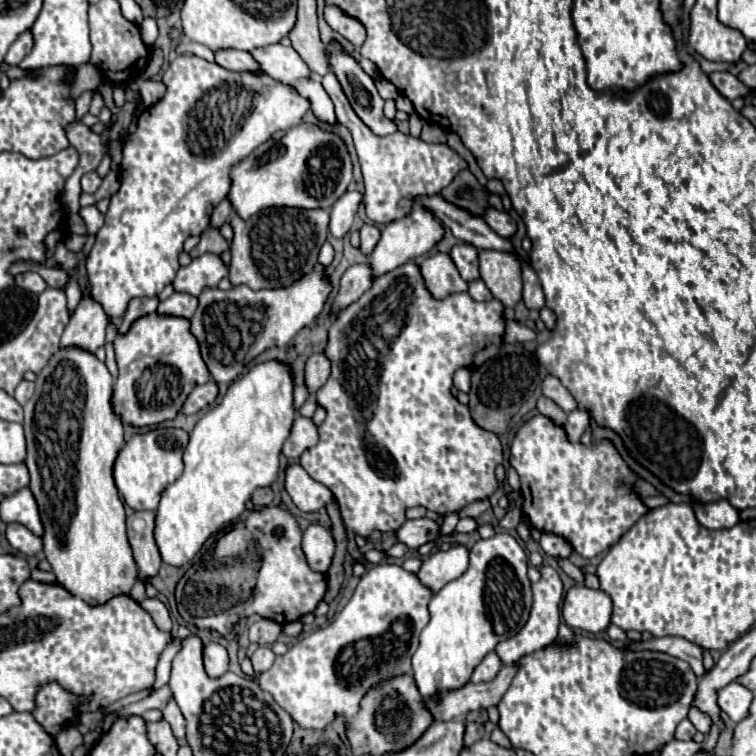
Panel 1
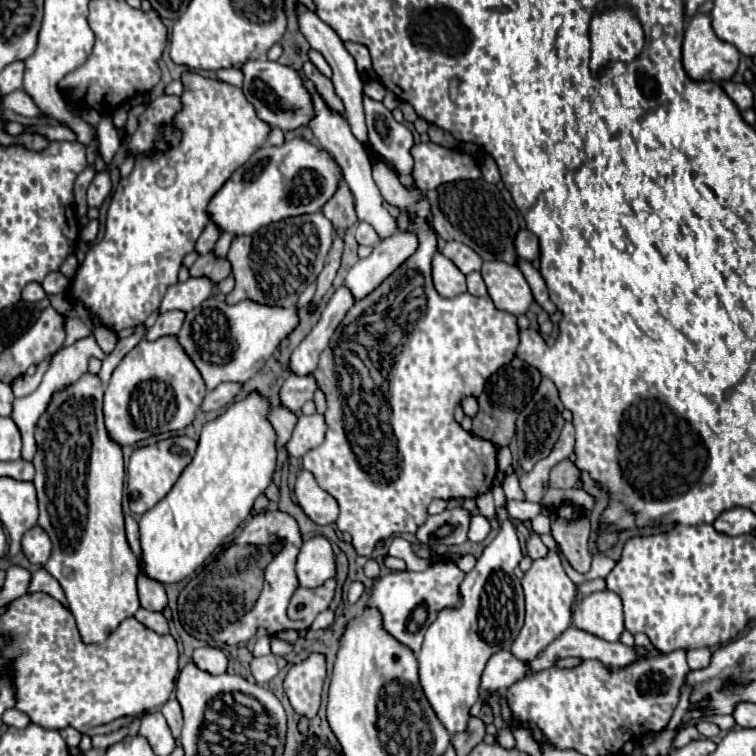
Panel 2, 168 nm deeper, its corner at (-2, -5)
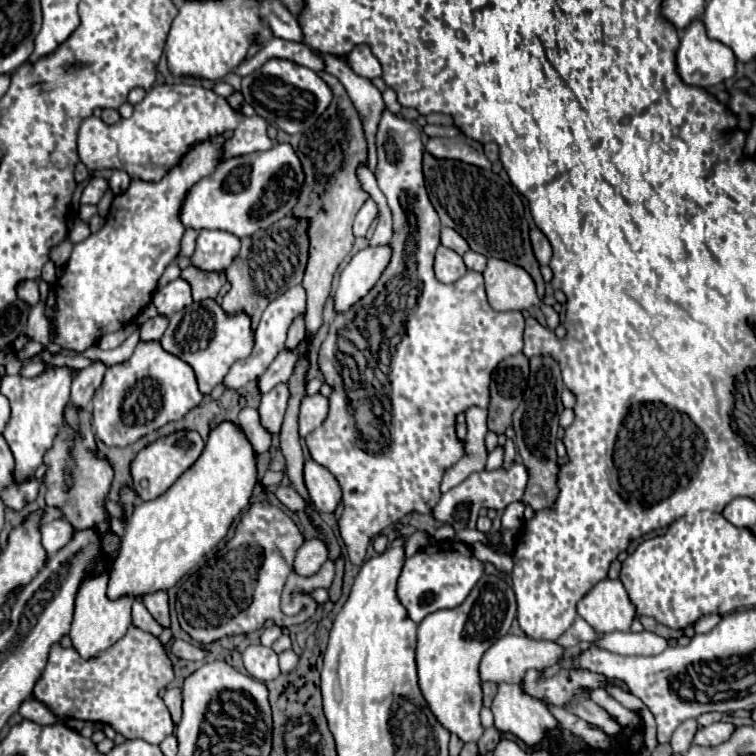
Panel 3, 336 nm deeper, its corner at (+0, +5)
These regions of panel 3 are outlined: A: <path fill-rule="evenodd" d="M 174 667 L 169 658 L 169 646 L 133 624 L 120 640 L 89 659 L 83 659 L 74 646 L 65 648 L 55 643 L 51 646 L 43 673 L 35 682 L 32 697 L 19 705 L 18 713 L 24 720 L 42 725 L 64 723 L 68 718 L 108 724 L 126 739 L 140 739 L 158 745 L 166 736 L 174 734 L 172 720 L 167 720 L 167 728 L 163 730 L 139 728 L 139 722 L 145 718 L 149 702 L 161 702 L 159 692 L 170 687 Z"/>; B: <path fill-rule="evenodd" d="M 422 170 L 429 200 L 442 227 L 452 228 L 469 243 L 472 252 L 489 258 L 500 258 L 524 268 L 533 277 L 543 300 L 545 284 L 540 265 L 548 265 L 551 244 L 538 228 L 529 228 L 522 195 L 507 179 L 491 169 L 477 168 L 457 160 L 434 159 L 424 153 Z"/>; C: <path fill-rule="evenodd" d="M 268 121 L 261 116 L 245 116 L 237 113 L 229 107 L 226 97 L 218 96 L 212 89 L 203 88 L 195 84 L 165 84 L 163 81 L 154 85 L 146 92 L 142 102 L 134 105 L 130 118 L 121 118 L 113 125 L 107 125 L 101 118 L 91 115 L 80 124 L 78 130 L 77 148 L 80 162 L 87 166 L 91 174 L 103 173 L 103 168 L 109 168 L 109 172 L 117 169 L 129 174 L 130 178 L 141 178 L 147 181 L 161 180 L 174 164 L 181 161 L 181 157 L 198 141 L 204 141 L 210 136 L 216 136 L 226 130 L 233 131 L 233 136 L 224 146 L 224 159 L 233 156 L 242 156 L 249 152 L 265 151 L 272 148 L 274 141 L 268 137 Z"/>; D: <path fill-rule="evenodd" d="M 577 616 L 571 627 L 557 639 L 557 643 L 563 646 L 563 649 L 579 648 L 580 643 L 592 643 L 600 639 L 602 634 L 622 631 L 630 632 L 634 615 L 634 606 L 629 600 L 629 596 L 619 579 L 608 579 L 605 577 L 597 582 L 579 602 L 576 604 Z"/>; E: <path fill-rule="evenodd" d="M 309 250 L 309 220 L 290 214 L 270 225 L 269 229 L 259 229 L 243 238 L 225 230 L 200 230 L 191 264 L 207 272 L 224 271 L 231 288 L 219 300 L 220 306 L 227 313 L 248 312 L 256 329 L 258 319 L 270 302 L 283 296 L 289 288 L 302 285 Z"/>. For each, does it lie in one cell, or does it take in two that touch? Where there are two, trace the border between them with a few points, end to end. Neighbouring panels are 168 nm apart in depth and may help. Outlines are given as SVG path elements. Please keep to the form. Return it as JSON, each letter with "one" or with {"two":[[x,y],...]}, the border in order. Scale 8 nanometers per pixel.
{"A":{"two":[[31,697],[40,701],[57,718],[64,721]]},"B":{"two":[[530,229],[528,231],[530,247],[539,265]]},"C":"one","D":{"two":[[577,615],[580,615],[599,635]]},"E":{"two":[[240,238],[239,250],[224,271]]}}

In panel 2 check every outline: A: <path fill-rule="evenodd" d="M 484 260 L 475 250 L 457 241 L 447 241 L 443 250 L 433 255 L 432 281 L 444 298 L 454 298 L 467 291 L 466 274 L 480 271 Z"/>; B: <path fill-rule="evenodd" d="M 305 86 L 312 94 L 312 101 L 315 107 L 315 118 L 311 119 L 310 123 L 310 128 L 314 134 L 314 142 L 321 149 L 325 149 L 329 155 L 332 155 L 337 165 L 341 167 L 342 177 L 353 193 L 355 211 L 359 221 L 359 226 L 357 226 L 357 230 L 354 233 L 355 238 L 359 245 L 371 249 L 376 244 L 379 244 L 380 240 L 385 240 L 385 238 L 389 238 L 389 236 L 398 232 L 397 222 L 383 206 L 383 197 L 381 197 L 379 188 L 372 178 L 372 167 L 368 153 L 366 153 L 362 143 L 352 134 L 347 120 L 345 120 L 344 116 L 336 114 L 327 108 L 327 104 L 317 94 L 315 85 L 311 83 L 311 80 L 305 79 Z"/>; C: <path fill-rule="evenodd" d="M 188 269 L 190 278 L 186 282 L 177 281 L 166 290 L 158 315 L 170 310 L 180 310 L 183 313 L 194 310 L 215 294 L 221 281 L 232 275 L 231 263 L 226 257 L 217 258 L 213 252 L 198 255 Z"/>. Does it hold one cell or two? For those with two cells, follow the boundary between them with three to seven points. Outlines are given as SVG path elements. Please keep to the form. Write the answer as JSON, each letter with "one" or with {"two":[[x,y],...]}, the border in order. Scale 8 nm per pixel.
{"A":{"two":[[440,253],[448,257],[465,274]]},"B":{"two":[[359,221],[366,221],[380,239]]},"C":{"two":[[190,277],[206,276],[212,283],[215,291]]}}

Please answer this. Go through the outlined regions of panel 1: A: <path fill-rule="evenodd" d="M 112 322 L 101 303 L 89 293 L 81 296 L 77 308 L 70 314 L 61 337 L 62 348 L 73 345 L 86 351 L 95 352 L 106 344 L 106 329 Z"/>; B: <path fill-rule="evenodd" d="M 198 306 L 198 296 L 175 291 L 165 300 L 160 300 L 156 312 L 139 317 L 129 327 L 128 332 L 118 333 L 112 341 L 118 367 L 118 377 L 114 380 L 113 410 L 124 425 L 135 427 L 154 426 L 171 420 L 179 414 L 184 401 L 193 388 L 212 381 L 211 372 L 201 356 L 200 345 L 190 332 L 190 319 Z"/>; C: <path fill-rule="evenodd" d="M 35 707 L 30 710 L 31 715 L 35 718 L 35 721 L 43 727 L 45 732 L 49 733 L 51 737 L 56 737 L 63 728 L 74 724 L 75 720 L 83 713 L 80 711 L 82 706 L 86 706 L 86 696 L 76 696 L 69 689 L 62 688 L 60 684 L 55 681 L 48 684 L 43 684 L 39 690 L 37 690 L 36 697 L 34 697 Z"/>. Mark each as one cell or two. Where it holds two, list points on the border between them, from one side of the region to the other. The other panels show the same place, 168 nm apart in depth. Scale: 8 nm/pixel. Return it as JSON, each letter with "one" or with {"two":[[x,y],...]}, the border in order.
{"A":"one","B":{"two":[[156,312],[184,316],[189,319]]},"C":"one"}

